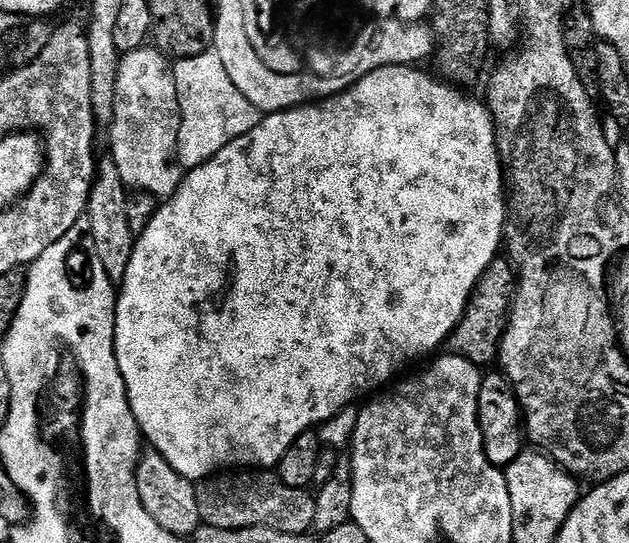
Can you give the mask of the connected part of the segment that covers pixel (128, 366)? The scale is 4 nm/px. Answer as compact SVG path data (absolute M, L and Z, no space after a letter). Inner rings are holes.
M414 65L379 66L366 74L360 81L354 82L349 89L333 97L328 97L324 101L317 101L315 105L300 105L297 109L287 109L281 113L261 116L260 121L249 133L234 139L234 143L222 147L222 151L218 151L218 155L214 155L196 169L187 170L178 192L161 204L164 206L149 219L148 226L141 233L139 230L130 255L130 267L126 267L126 275L124 280L119 282L116 294L114 351L118 359L118 367L122 371L122 379L126 383L130 407L134 411L134 419L140 424L143 440L147 444L149 441L152 444L149 446L155 452L161 453L170 463L170 467L174 467L174 471L178 471L189 481L199 483L213 476L217 471L228 471L233 467L279 466L286 451L290 451L294 439L298 439L298 435L315 430L325 421L342 412L344 408L359 402L358 399L363 393L372 395L383 390L397 376L395 373L399 369L406 368L411 361L416 361L419 357L429 356L428 358L431 358L437 352L435 349L439 345L443 346L458 327L464 313L468 310L468 302L472 299L476 284L482 279L492 260L501 256L502 246L506 241L508 202L506 200L504 162L500 159L500 148L496 142L496 124L492 118L492 112L488 110L487 104L481 98L479 101L476 97L467 97L464 94L467 92L463 88L457 87L431 72L429 72L430 74L423 73L422 70L423 68Z

